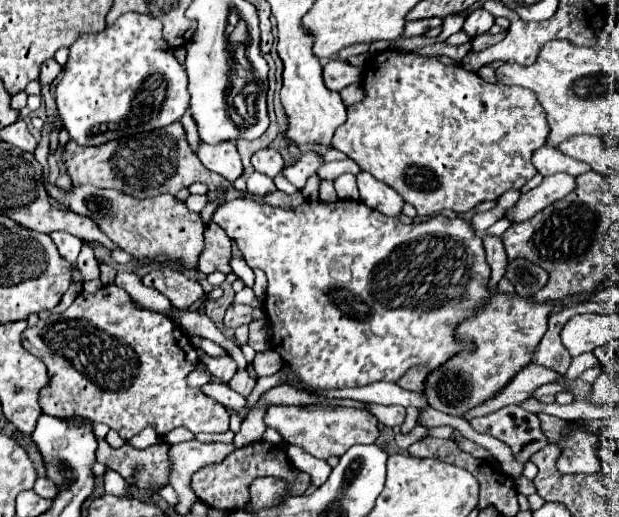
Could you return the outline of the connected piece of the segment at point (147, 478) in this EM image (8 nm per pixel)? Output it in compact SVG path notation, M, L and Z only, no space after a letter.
M98 440L96 460L106 468L116 470L130 486L158 492L162 486L170 484L168 450L168 442L158 442L144 450L124 444L122 448L114 450L106 440Z

